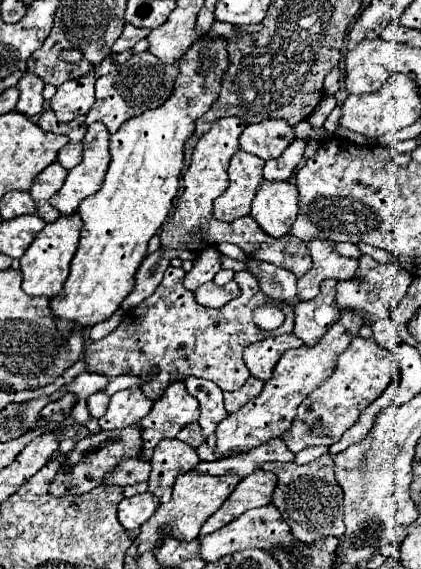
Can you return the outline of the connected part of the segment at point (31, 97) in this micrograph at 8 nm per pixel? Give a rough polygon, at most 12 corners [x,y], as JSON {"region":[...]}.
{"region":[[26,72],[16,110],[24,116],[42,112],[44,82]]}

